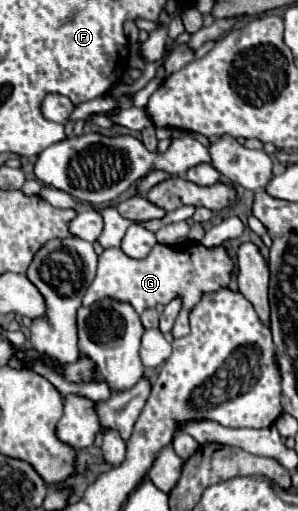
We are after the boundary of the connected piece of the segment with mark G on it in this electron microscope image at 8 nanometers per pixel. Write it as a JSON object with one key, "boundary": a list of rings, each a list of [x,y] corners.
{"boundary":[[[157,243],[151,253],[143,259],[127,257],[121,249],[103,249],[99,255],[99,269],[95,281],[89,285],[83,305],[93,305],[95,301],[103,301],[107,297],[115,301],[127,301],[133,305],[137,313],[143,313],[149,307],[155,305],[167,305],[175,297],[181,297],[181,313],[173,326],[173,337],[185,337],[189,333],[189,313],[191,309],[201,301],[203,295],[215,293],[229,285],[231,273],[233,273],[233,259],[229,257],[229,251],[223,245],[217,245],[215,249],[207,249],[201,243],[185,243],[185,245],[161,245]]]}

